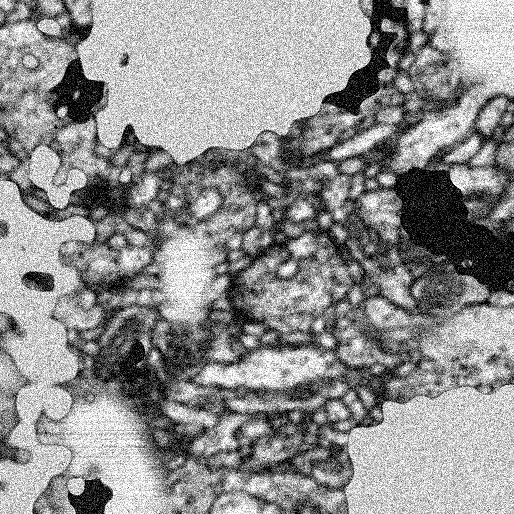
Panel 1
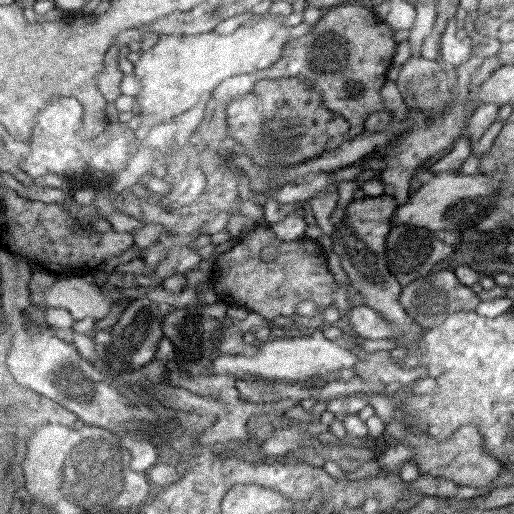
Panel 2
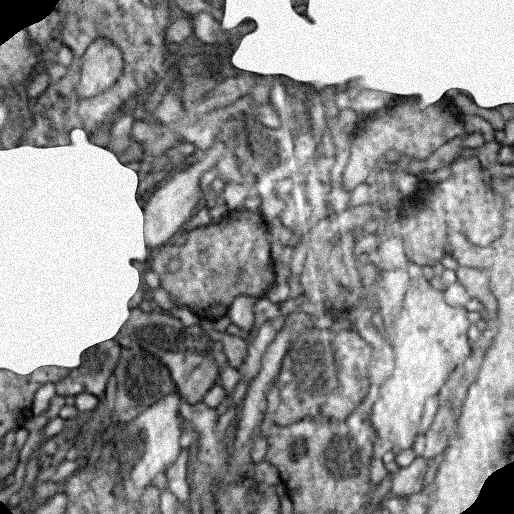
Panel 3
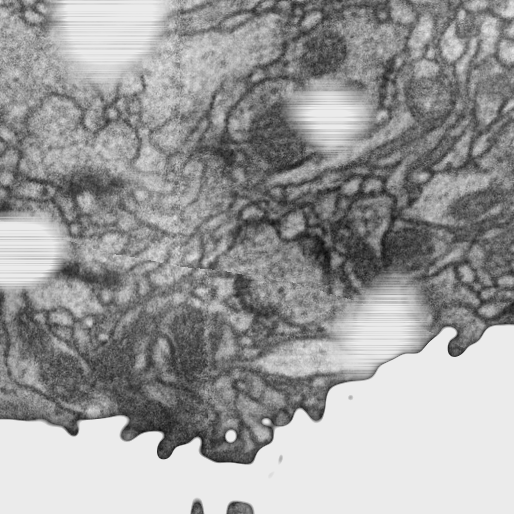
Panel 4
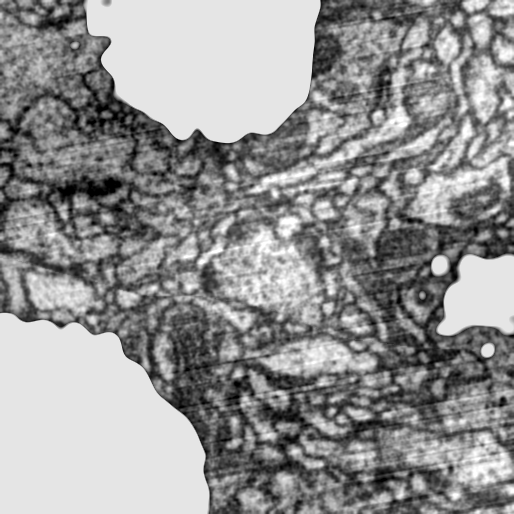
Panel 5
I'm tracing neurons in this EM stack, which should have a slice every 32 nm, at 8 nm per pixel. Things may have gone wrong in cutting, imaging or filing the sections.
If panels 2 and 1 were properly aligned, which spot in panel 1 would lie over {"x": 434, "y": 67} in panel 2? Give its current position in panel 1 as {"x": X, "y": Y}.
{"x": 447, "y": 57}

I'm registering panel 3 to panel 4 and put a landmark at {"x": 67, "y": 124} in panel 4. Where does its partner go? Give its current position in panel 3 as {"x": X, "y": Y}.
{"x": 472, "y": 222}

